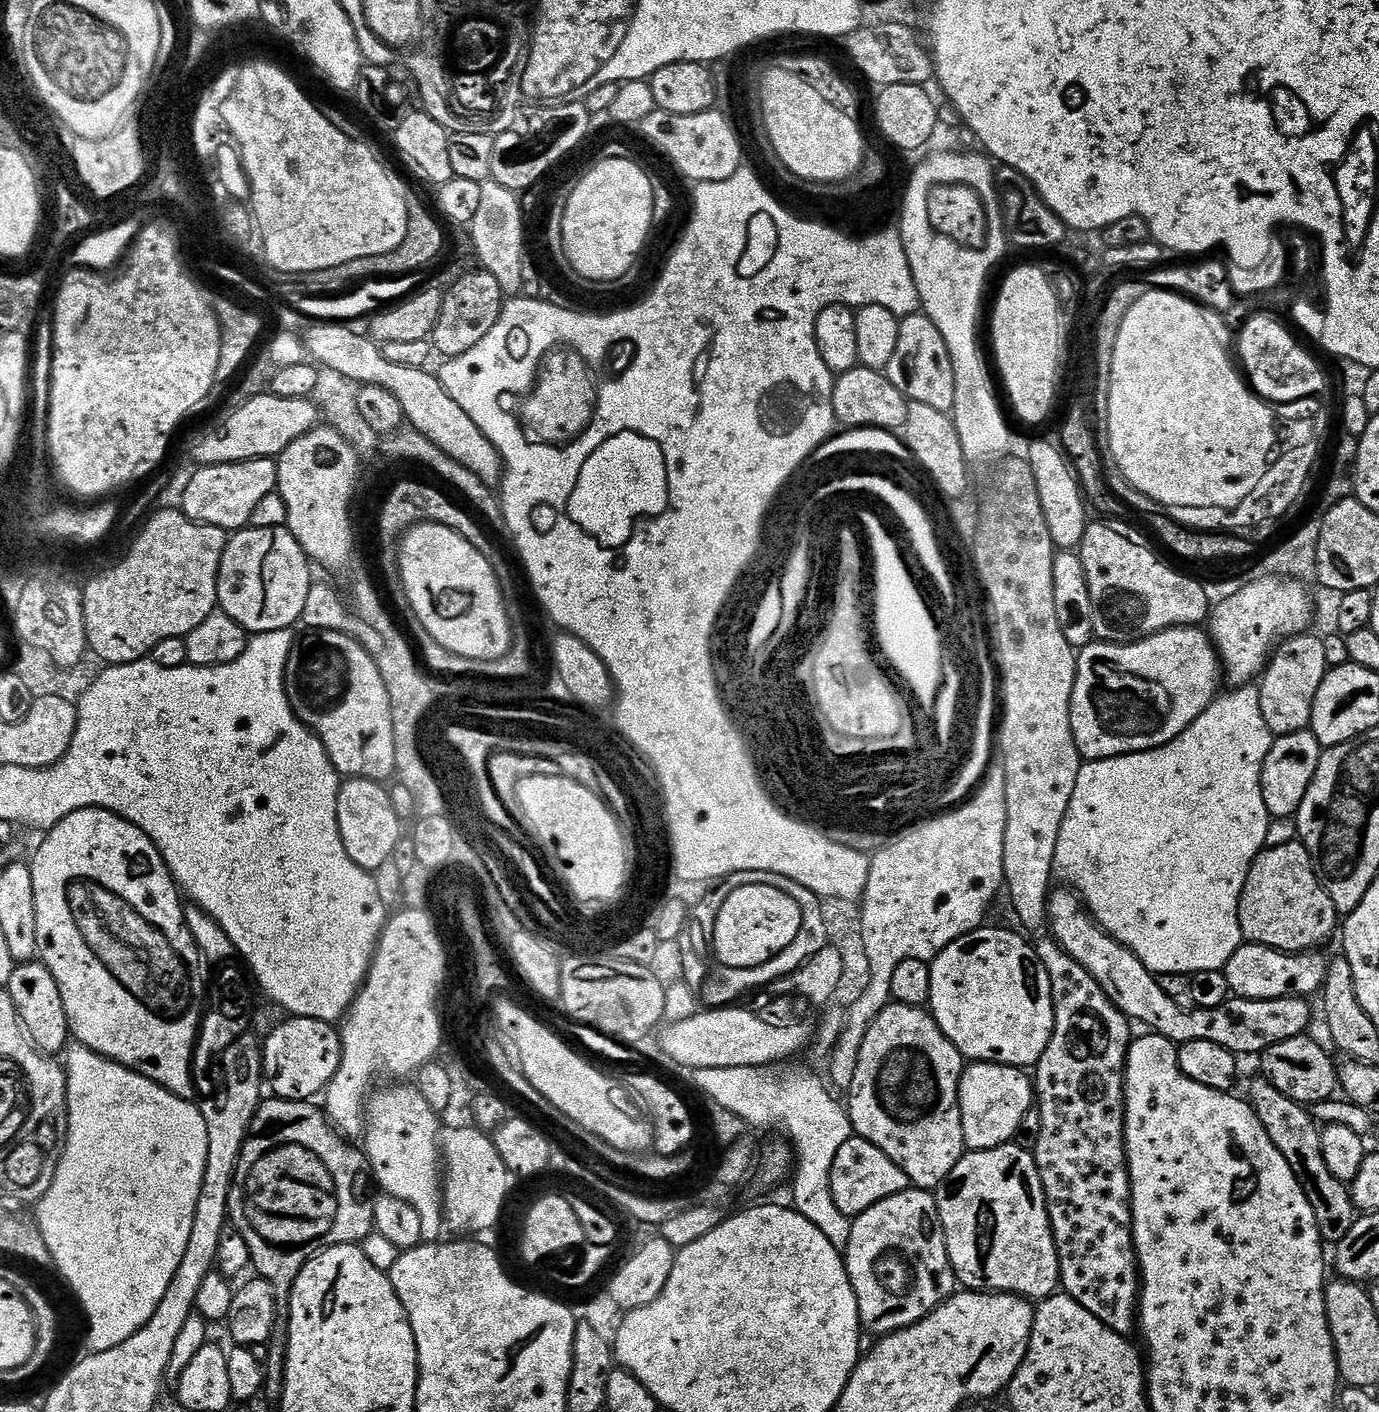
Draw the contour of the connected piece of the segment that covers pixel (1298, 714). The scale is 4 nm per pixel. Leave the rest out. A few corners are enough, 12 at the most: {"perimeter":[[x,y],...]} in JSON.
{"perimeter":[[1285,639],[1258,680],[1276,736],[1305,731],[1329,668],[1324,641]]}

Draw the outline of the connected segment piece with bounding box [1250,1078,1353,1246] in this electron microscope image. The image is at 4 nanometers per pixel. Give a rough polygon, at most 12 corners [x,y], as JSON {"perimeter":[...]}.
{"perimeter":[[1263,1078],[1250,1103],[1302,1186],[1321,1241],[1351,1230],[1349,1185],[1326,1170],[1305,1107]]}

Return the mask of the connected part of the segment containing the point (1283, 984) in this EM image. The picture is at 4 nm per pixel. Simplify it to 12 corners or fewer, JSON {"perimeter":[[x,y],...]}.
{"perimeter":[[1244,942],[1222,973],[1242,1000],[1312,998],[1328,964]]}

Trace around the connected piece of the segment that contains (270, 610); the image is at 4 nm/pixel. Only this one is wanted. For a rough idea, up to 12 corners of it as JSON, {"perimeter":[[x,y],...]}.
{"perimeter":[[287,527],[239,529],[219,611],[249,634],[291,629],[314,581]]}

